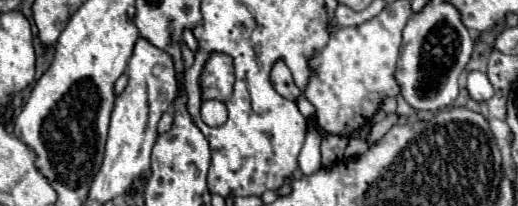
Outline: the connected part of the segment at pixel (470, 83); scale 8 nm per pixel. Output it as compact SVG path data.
M470 71L468 73L468 79L466 79L466 91L468 95L482 103L482 101L488 101L492 95L494 95L494 89L486 77L486 73L480 73L480 71Z

